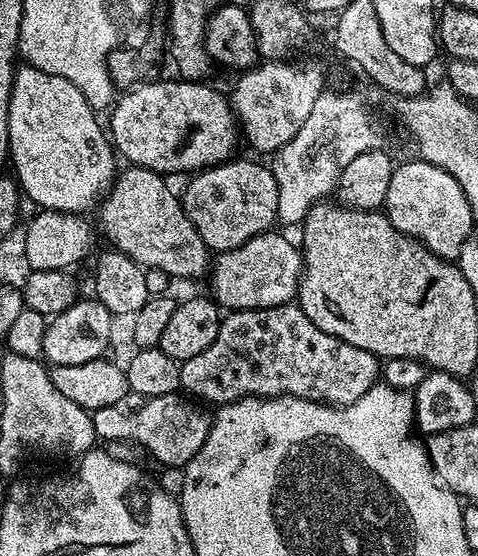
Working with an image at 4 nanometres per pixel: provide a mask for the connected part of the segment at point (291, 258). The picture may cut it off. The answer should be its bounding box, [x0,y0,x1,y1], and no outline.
[210,231,302,310]

